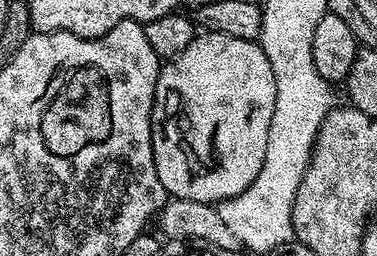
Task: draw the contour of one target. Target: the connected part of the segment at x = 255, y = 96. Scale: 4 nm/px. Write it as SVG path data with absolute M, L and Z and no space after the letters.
M202 31L194 36L191 46L183 50L178 56L166 59L161 66L161 73L155 86L155 98L151 110L151 138L153 139L153 157L155 158L155 170L159 174L159 182L163 182L166 193L178 200L190 200L191 202L203 202L216 205L222 200L230 200L232 196L243 194L251 182L263 170L263 158L267 158L267 134L271 131L271 114L275 114L275 74L271 70L271 62L267 62L267 54L260 43L243 38L231 38L227 34Z

